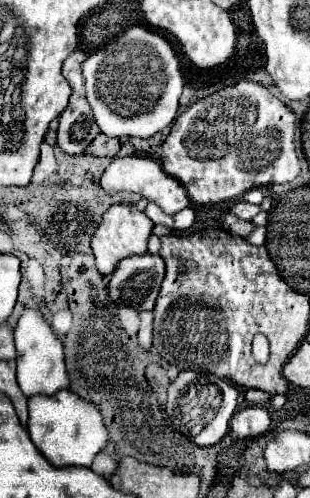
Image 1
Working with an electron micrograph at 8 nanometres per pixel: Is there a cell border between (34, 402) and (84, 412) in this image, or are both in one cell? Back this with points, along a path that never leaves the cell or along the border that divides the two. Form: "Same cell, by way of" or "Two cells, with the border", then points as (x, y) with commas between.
Same cell, by way of (59, 417)

